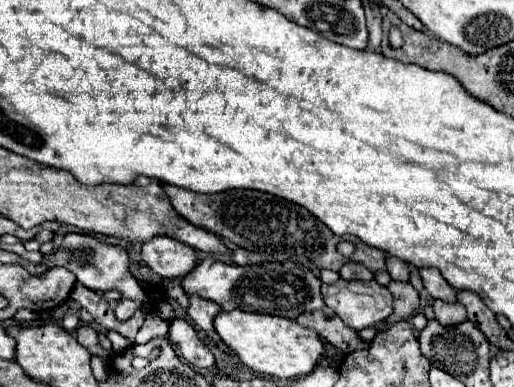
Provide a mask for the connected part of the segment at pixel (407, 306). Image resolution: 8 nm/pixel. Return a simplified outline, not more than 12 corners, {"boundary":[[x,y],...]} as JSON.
{"boundary":[[392,280],[394,314],[390,324],[406,320],[420,306],[418,292],[410,282]]}

